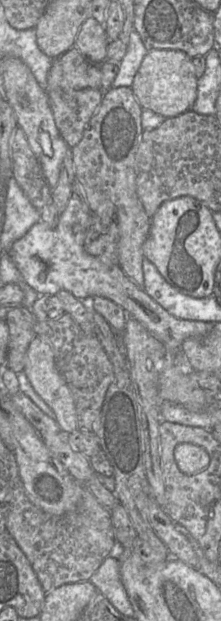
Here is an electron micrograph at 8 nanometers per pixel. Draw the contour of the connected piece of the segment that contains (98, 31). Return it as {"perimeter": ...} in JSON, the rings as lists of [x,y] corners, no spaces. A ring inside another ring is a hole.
{"perimeter":[[[92,16],[84,21],[75,39],[75,47],[92,63],[107,60],[108,37],[105,28]]]}

